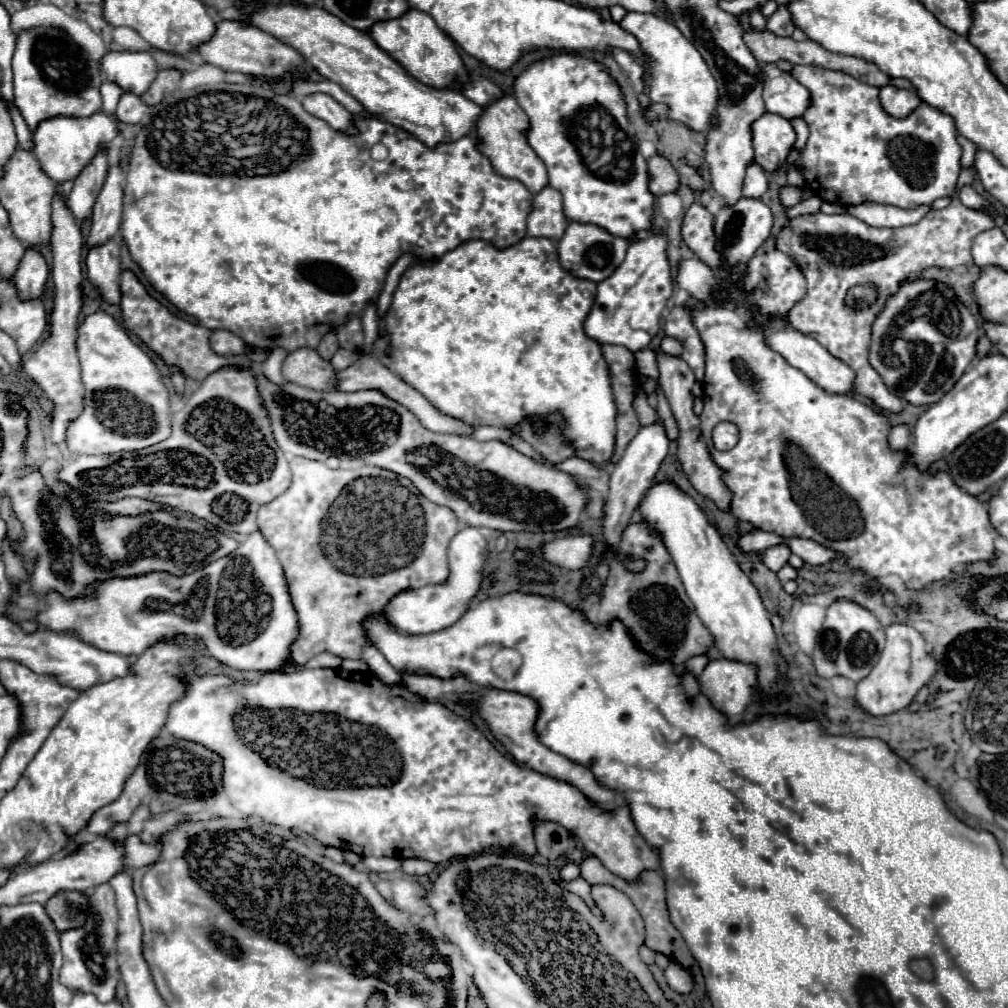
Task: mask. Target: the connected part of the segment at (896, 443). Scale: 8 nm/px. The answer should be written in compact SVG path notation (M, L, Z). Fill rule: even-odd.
M908 425L892 427L892 431L890 431L890 447L892 449L902 451L908 447L908 441L910 441L910 427Z

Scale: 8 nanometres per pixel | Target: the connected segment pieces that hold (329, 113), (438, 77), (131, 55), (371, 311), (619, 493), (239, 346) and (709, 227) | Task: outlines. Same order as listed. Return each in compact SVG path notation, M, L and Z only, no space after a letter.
M314 93L302 99L304 109L318 117L324 119L332 129L338 129L342 133L354 133L354 123L352 123L352 113L348 113L334 97L326 93Z
M410 9L410 13L402 17L402 21L386 21L386 25L374 25L374 33L370 33L370 37L424 85L430 85L434 89L448 89L456 81L470 81L470 71L462 63L454 41L448 39L448 35L434 23L428 13Z
M108 51L100 69L108 81L134 95L144 95L158 75L158 65L148 51Z
M369 303L361 314L361 322L366 339L364 339L364 355L360 355L360 363L354 363L352 367L338 371L336 373L336 391L358 391L358 389L382 389L390 399L398 401L400 405L404 405L406 409L410 409L420 421L422 425L426 425L426 429L436 431L436 433L456 433L456 435L468 435L474 429L470 425L466 425L464 421L452 419L448 415L442 415L438 409L434 409L434 405L430 405L426 401L426 397L422 393L418 393L414 387L410 387L408 383L404 383L396 373L392 373L388 367L384 367L376 355L374 349L374 339L378 337L378 317L376 317L376 304Z
M656 419L652 425L640 427L636 437L628 443L622 459L612 467L610 489L608 489L608 497L604 503L604 541L606 541L606 545L620 543L620 537L622 537L634 509L638 507L642 493L646 493L646 489L652 485L662 459L668 455L668 445L670 445L670 439L666 437L664 423L660 419Z
M214 331L210 337L210 347L214 353L222 355L222 357L230 357L230 355L242 355L246 351L246 345L240 337L236 337L230 331Z
M694 203L686 211L682 237L708 267L716 269L722 263L722 257L714 249L714 217L702 205Z

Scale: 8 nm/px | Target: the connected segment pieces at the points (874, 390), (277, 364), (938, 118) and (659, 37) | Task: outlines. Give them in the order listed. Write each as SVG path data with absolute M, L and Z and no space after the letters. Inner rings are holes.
M956 195L952 197L950 207L942 211L928 211L918 223L898 229L878 229L852 215L826 215L822 211L794 217L776 237L776 247L800 263L808 281L806 297L790 311L790 325L802 335L816 339L830 355L856 371L858 395L874 399L874 403L884 411L900 413L902 399L888 391L868 361L872 323L884 309L886 299L900 289L900 283L914 281L924 269L954 269L960 265L972 265L970 245L974 237L992 227L994 221L988 215L970 211ZM862 283L874 283L880 287L878 301L866 311L852 309L844 303L850 285Z
M274 349L270 351L270 355L260 363L260 373L266 375L268 381L276 383L276 385L284 385L286 379L282 377L282 364L288 352L284 349Z
M796 65L792 75L806 89L810 89L812 95L810 109L806 111L804 117L810 129L810 137L806 143L806 153L798 157L798 151L792 151L786 167L790 167L790 163L800 165L806 173L804 175L806 187L814 195L818 195L822 201L838 203L844 207L874 201L882 205L896 205L902 209L914 209L920 205L930 205L940 197L950 197L960 173L962 147L956 141L956 125L948 113L942 113L926 103L920 103L920 107L914 113L896 119L884 113L878 99L878 87L866 85L844 71L832 71L820 65ZM900 133L902 133L902 167L900 167Z
M628 13L620 21L622 29L638 37L642 51L648 57L646 65L638 65L628 53L614 51L614 59L626 71L626 75L634 83L634 91L638 93L638 101L642 107L650 103L666 103L670 107L670 119L680 121L692 131L708 133L710 121L716 117L718 107L718 85L712 73L708 71L706 61L698 53L698 49L668 21L662 21L660 17L654 17L652 13ZM648 73L648 81L642 81L642 75ZM648 85L650 93L646 95L642 87Z

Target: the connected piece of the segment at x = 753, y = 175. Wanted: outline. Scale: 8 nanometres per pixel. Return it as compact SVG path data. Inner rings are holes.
M752 163L746 171L744 177L744 187L742 187L742 197L752 197L752 199L760 199L768 189L768 179L766 173L760 165Z

